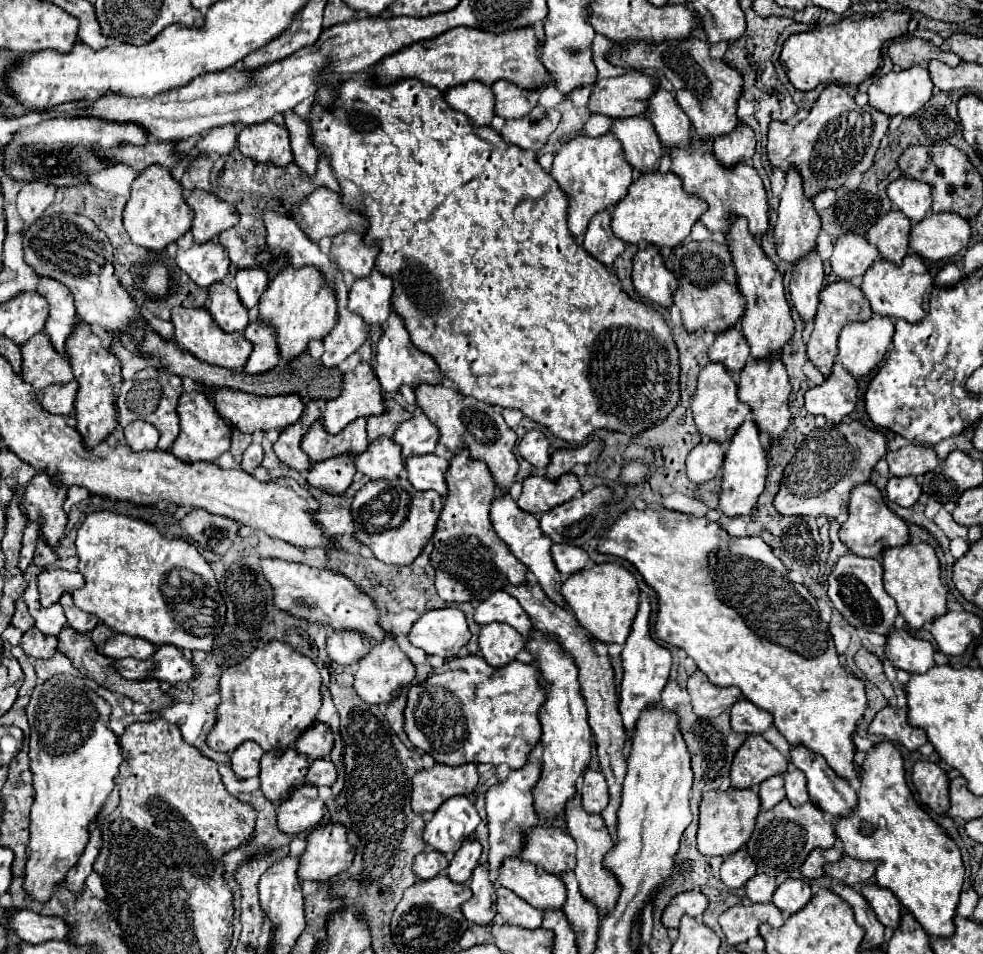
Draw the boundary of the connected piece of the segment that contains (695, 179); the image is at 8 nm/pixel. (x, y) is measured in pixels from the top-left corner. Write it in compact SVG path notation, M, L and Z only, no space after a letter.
M694 139L692 151L670 151L670 157L672 157L672 171L682 179L684 191L694 193L696 197L708 203L708 211L700 217L700 221L706 225L708 231L728 235L728 229L732 227L732 221L728 215L746 217L750 233L754 237L762 237L768 231L770 227L768 225L768 199L766 199L762 179L752 165L738 163L732 171L724 171L724 167L720 167L714 157L708 157L698 147L698 139Z

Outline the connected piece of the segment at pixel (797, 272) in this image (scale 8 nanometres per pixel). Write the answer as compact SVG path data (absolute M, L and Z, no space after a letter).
M810 251L794 265L790 279L790 297L804 321L814 319L818 307L818 293L824 285L824 265L818 251Z

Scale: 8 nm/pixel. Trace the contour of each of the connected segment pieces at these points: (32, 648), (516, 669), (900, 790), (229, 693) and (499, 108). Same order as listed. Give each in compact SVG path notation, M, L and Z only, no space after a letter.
M30 629L22 637L22 649L26 651L26 655L48 659L56 653L56 639L52 635L44 635L36 629Z
M468 655L460 657L460 669L454 671L434 671L426 681L414 685L408 693L406 735L416 749L430 753L438 763L444 765L464 765L464 763L506 763L510 769L520 769L528 763L530 751L540 741L542 729L538 723L538 711L544 705L548 693L540 683L542 673L532 665L512 661L506 667L492 669L484 657Z
M888 741L876 745L866 755L864 779L858 789L858 811L838 821L836 835L844 843L844 853L852 859L880 861L876 867L876 885L890 889L928 935L952 937L954 913L964 883L960 849L918 805L904 775L900 751Z
M268 641L248 657L228 667L220 677L220 705L212 731L206 737L214 751L234 751L244 741L256 741L264 751L288 749L316 721L322 705L320 673L314 661L296 653L288 643Z
M504 79L496 81L492 85L494 93L494 113L502 119L520 119L528 115L528 111L536 105L538 93L536 91L524 91Z

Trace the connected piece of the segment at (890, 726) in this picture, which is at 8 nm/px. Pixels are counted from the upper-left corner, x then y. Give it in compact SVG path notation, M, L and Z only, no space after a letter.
M884 707L882 711L876 713L874 721L870 723L868 729L872 735L882 735L892 743L904 745L908 751L916 751L920 745L924 745L926 733L924 729L912 727L908 723L908 709L906 707Z

